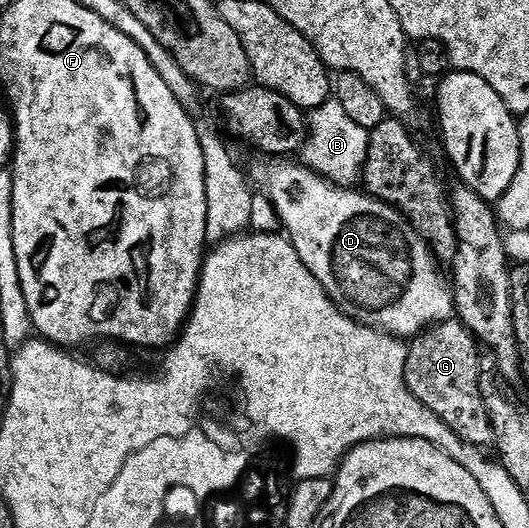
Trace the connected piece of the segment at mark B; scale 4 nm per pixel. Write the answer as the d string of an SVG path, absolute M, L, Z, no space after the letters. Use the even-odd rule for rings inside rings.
M336 99L325 101L320 107L308 114L309 136L299 157L305 168L325 177L332 185L353 187L362 180L365 160L369 154L370 130L359 127L351 115Z

